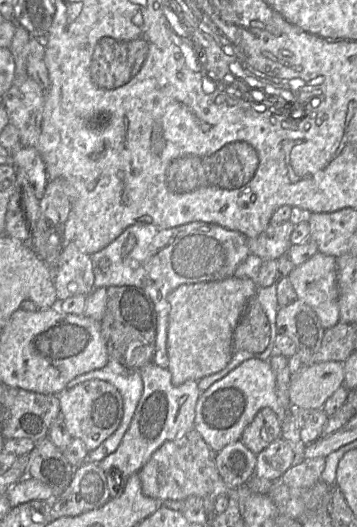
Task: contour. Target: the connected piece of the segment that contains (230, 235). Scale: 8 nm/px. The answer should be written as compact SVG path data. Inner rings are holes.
M202 221L190 222L174 228L159 228L153 225L136 224L127 227L111 244L90 255L93 263L94 286L136 286L143 289L155 304L158 315L154 364L168 368L167 329L170 304L168 295L182 284L220 281L233 276L237 267L248 257L250 249L247 237L238 231ZM103 258L109 259L107 267L100 267Z

